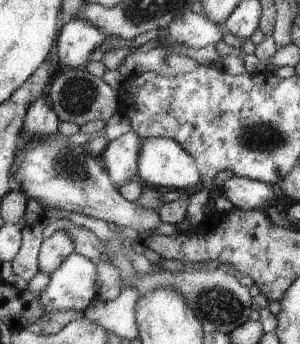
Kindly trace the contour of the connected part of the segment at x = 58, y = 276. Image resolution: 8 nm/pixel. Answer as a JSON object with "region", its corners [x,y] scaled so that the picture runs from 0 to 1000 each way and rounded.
{"region":[[[240,738],[167,799],[157,834],[130,855],[130,887],[153,916],[187,904],[283,907],[320,872],[323,776],[297,750]]]}

